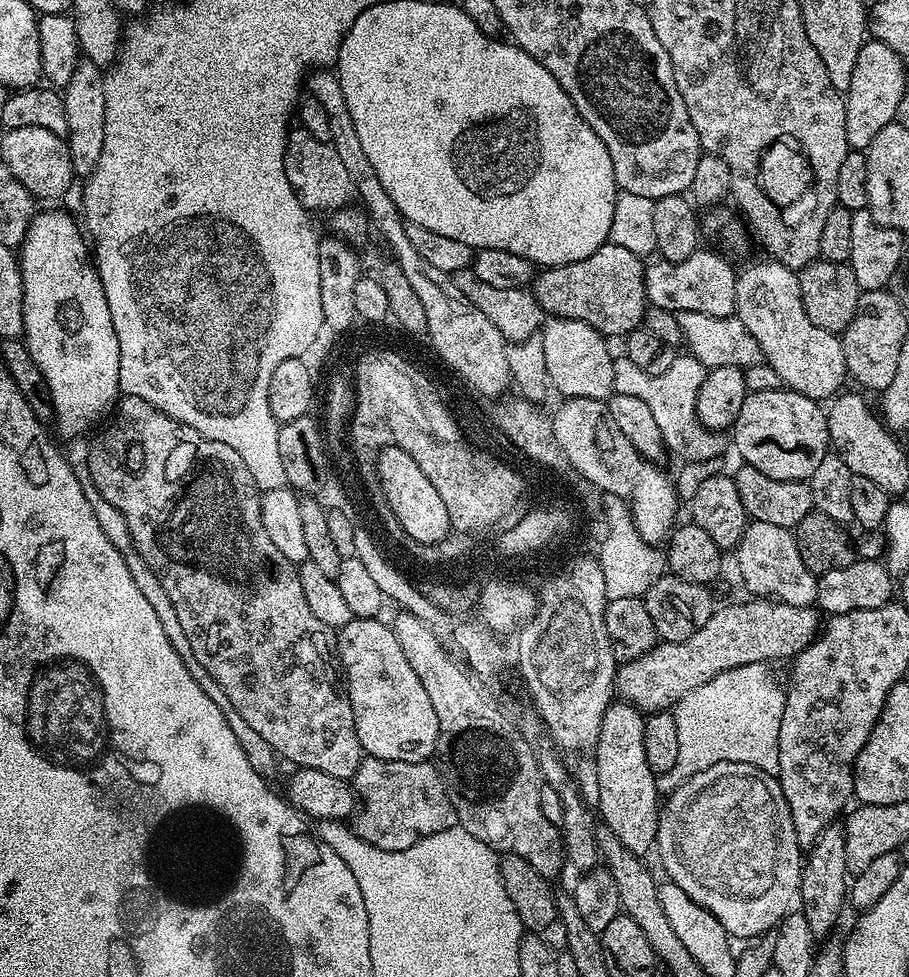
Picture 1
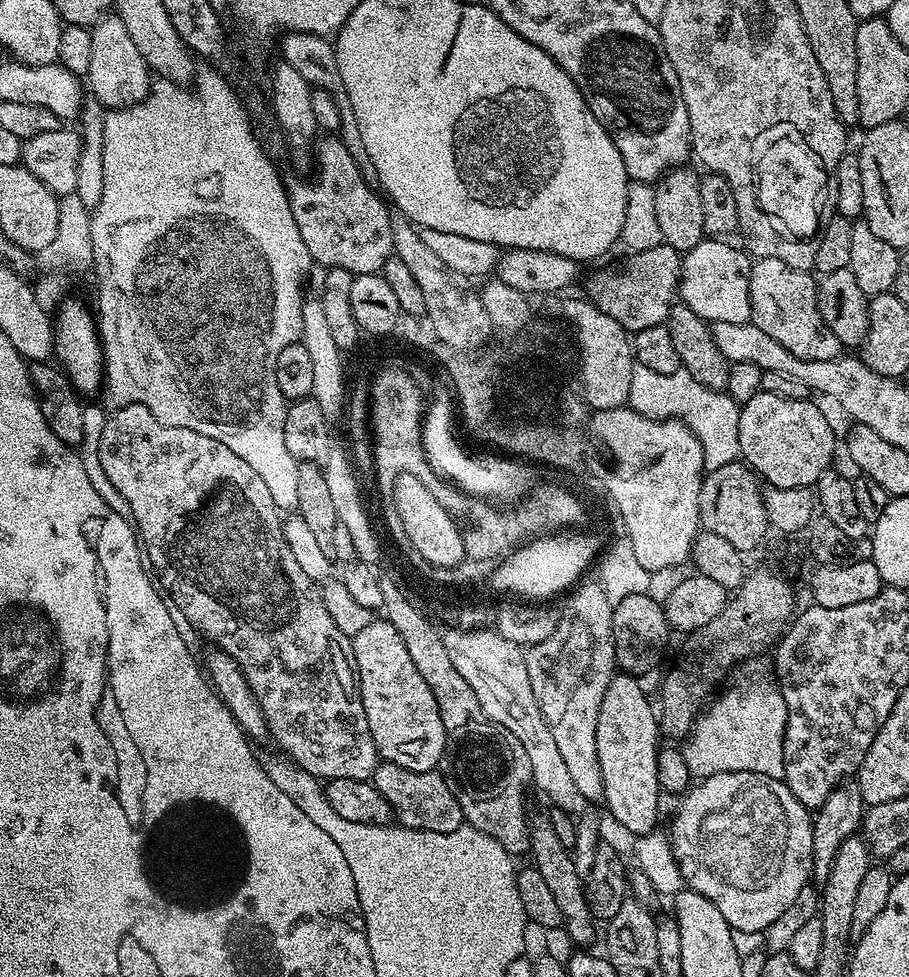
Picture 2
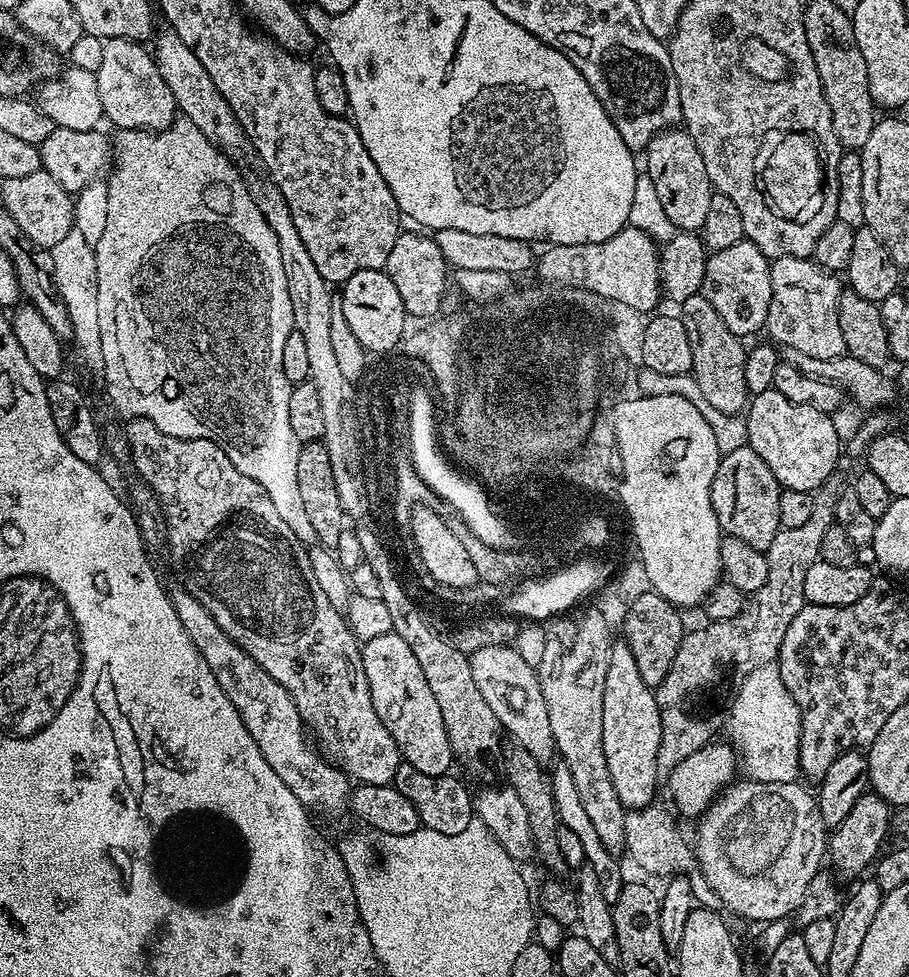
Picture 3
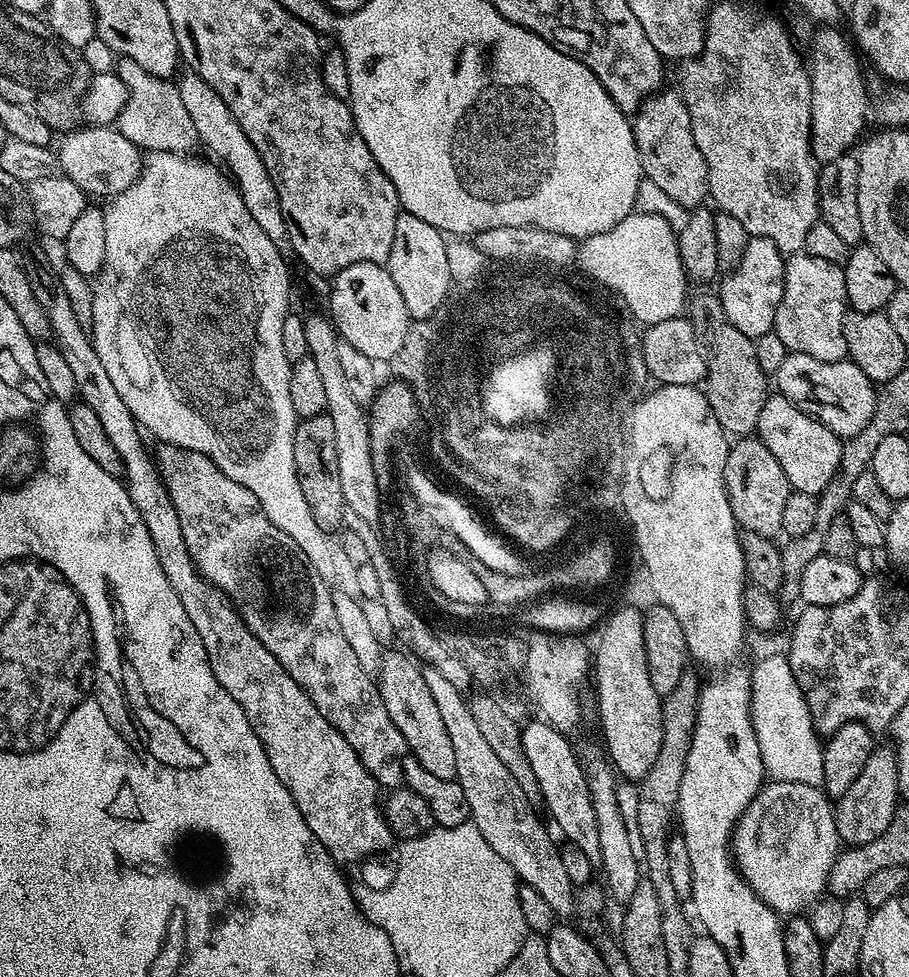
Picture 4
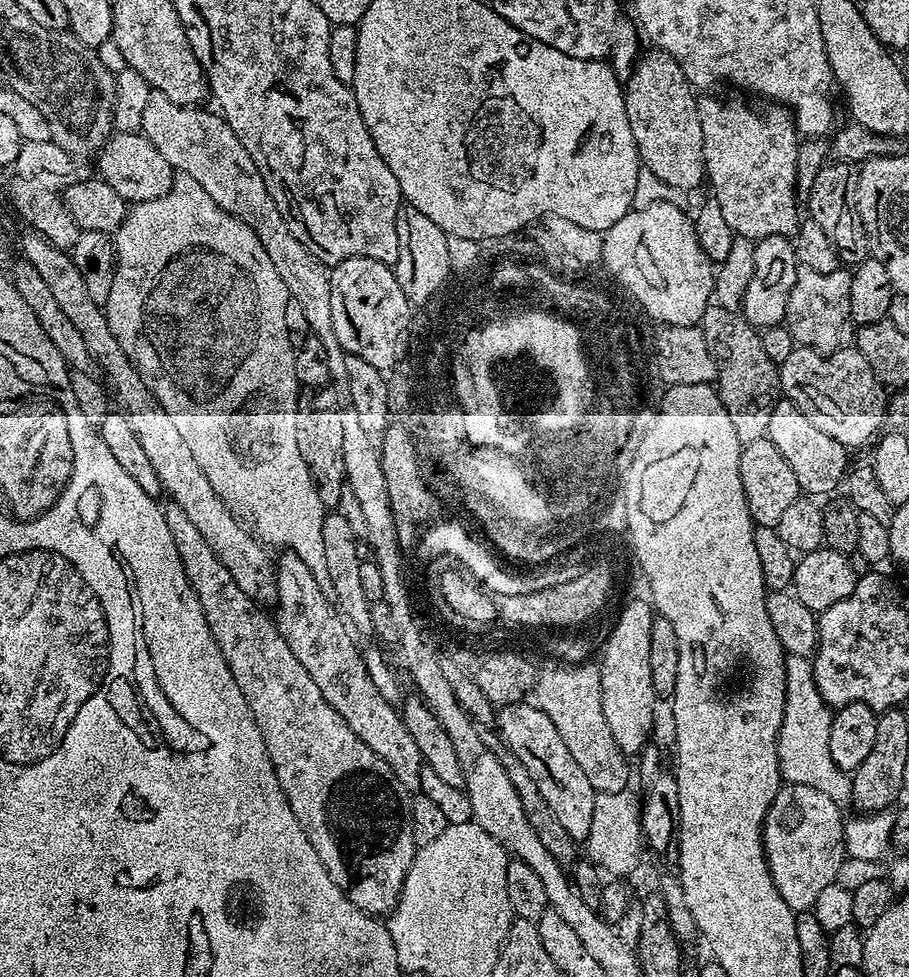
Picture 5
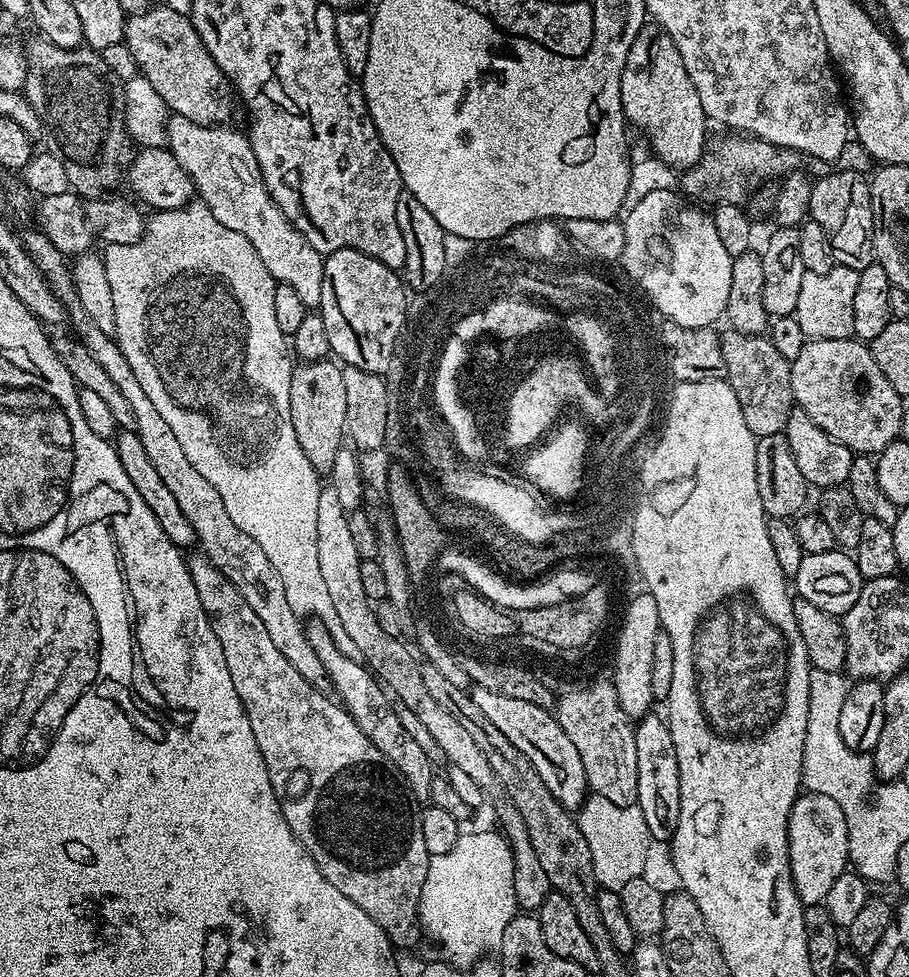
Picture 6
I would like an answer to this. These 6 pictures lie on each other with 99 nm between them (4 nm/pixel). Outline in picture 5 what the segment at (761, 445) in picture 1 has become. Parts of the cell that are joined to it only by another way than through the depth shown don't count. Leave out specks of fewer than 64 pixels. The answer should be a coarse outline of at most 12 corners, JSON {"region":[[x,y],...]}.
{"region":[[798,406],[772,407],[766,439],[786,458],[801,493],[843,485],[849,449]]}

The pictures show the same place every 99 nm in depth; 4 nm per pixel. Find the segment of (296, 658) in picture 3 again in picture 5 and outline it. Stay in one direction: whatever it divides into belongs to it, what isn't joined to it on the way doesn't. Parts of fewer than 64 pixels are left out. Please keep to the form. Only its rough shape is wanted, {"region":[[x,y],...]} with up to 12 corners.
{"region":[[275,565],[274,623],[346,726],[419,789],[424,759],[325,585]]}

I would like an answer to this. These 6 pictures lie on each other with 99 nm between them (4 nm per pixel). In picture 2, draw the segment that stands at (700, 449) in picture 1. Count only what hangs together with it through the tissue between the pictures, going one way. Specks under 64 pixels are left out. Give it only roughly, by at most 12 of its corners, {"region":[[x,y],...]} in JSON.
{"region":[[635,363],[627,405],[680,419],[705,471],[739,459],[739,403]]}

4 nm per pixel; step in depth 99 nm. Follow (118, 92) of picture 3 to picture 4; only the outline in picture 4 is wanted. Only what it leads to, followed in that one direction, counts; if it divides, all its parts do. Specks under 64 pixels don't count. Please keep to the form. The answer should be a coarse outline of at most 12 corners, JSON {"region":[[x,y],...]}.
{"region":[[133,60],[115,123],[137,148],[188,154],[194,122],[171,79]]}

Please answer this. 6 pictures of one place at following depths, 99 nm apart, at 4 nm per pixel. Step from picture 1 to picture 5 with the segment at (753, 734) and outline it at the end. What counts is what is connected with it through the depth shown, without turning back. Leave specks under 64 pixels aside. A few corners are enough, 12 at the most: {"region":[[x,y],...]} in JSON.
{"region":[[788,656],[776,743],[781,777],[851,805],[830,758],[833,709],[812,661]]}

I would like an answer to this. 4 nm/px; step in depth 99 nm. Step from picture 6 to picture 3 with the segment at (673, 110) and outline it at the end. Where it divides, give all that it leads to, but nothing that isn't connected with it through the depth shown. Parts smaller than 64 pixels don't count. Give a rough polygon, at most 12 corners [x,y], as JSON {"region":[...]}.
{"region":[[667,128],[646,175],[670,222],[699,233],[714,189],[694,138]]}

